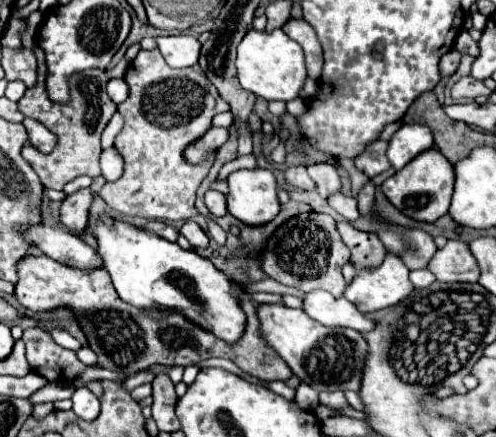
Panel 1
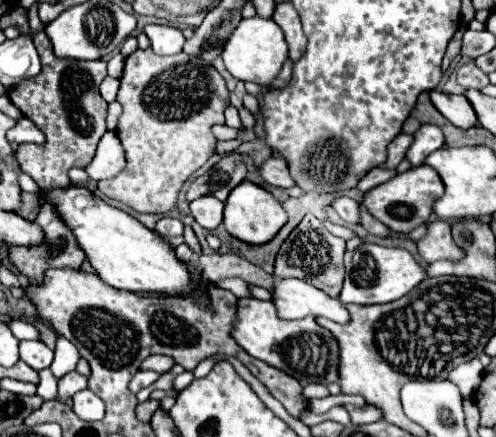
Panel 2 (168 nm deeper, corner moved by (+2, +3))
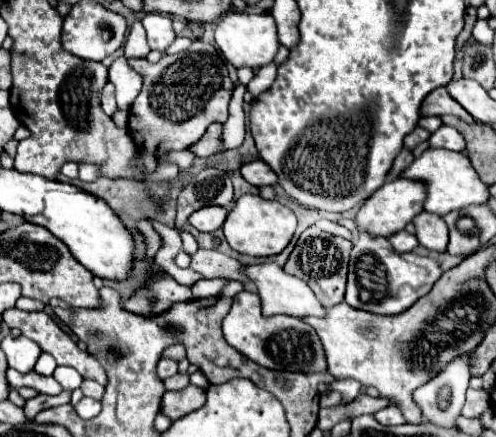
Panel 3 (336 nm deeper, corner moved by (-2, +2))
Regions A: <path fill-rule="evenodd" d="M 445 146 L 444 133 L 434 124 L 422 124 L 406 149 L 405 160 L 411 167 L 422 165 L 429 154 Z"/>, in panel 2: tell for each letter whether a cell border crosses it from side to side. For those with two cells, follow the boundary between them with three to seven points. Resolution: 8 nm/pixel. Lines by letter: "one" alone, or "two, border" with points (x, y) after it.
A: one

